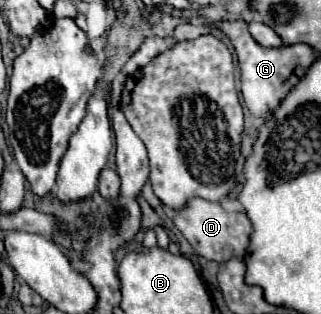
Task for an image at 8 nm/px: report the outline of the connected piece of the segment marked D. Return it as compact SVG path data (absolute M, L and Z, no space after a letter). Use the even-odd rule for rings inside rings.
M198 196L190 198L182 210L176 210L174 226L192 244L196 254L200 254L200 256L204 256L208 260L216 260L216 262L224 262L224 260L228 260L232 256L242 256L246 252L250 232L252 232L252 224L246 218L246 214L242 214L242 212L232 212L230 214L220 204L202 200ZM226 250L230 252L228 256L226 256Z

